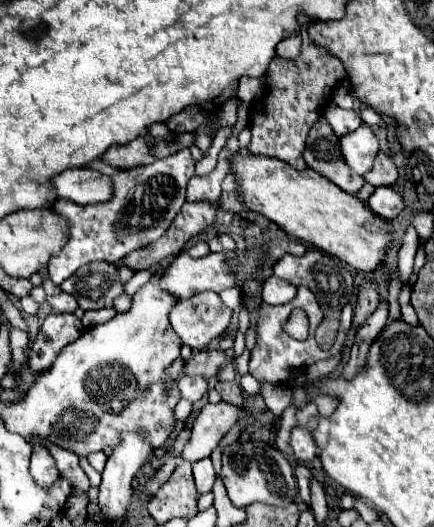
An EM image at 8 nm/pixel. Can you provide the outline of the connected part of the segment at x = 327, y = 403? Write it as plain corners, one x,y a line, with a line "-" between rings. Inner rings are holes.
322,394
320,398
316,398
316,406
318,406
320,414
328,416
328,414
332,414
332,410
336,410
336,398
328,398
328,394

